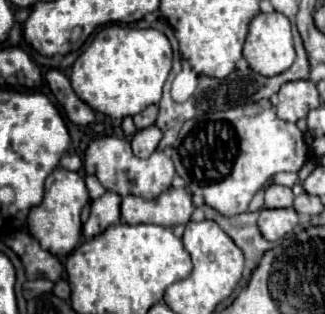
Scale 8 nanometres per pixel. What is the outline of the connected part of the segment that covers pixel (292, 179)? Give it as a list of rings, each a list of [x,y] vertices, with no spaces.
[[[279,172],[271,178],[271,184],[283,184],[283,186],[293,186],[297,184],[297,174],[295,172]]]

